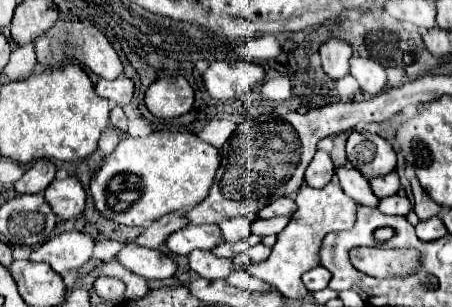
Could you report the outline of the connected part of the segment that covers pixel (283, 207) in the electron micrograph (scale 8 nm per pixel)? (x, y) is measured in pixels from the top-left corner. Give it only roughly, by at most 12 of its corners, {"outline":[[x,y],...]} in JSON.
{"outline":[[280,197],[260,211],[260,219],[290,217],[294,199]]}

